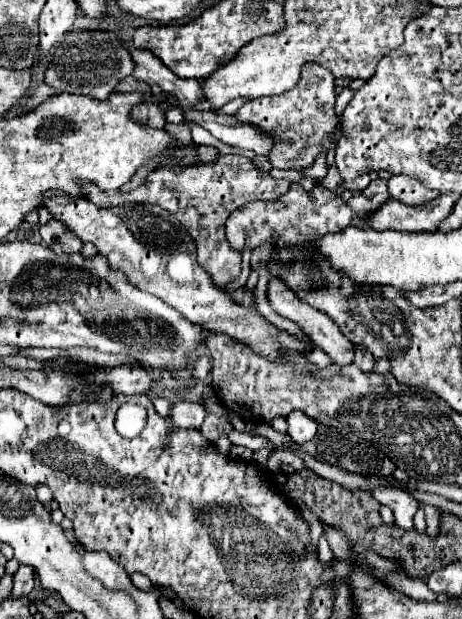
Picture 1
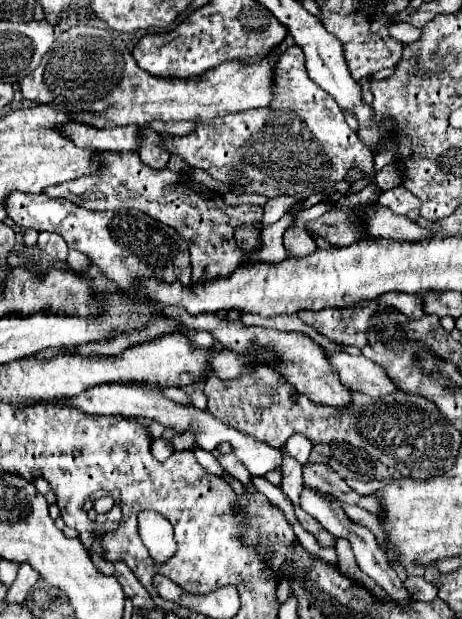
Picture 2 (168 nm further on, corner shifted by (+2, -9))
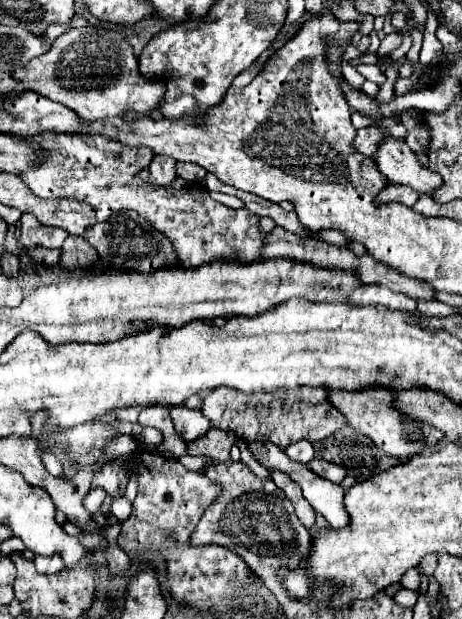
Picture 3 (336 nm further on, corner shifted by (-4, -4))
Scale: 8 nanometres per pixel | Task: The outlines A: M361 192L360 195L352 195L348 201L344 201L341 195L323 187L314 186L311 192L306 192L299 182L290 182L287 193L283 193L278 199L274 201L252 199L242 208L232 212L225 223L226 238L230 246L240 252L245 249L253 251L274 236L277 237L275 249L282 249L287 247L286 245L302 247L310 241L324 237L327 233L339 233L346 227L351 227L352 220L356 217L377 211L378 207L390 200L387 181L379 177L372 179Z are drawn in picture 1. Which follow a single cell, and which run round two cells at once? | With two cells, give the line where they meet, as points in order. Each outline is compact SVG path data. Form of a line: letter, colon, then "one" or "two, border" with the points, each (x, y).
A: one

